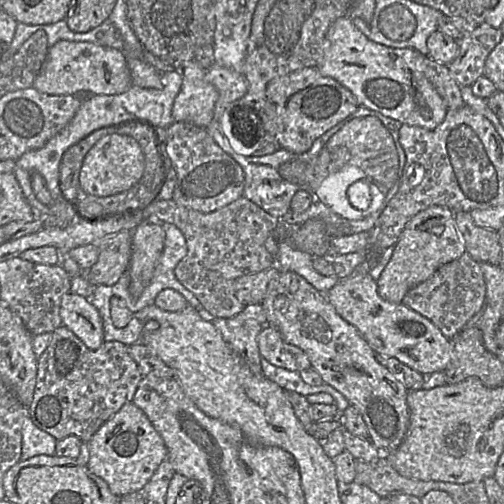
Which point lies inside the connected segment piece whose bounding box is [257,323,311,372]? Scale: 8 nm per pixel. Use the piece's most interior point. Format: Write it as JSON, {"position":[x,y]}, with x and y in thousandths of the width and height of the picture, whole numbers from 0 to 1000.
{"position":[542,690]}

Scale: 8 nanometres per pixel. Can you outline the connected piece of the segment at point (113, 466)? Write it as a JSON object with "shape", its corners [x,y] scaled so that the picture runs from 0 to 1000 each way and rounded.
{"shape":[[[262,796],[250,798],[210,835],[173,877],[175,931],[202,948],[218,974],[244,986],[280,970],[304,944],[317,921],[331,911],[331,889],[290,821]]]}

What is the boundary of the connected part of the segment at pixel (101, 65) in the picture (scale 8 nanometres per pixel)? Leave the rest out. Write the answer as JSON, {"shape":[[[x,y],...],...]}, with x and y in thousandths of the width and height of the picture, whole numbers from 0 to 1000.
{"shape":[[[121,79],[97,95],[65,173],[95,188],[228,188],[254,181],[262,157],[244,101],[179,83]]]}

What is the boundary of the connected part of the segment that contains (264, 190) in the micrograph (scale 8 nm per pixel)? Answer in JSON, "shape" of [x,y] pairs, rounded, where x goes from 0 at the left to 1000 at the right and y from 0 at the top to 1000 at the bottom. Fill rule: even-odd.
{"shape":[[[425,129],[409,139],[407,159],[433,181],[423,234],[409,256],[431,288],[480,331],[484,341],[482,391],[550,433],[558,442],[587,446],[615,435],[637,435],[649,446],[649,468],[653,472],[736,458],[770,401],[792,377],[798,361],[806,308],[792,282],[796,242],[714,208],[702,224],[629,274],[617,294],[601,306],[583,306],[558,292],[548,302],[526,310],[486,310],[470,304],[460,294],[454,274],[444,262],[444,224],[454,224],[458,234],[482,226],[470,222],[470,216],[474,216],[470,204],[490,183],[490,163],[484,147]],[[708,359],[720,359],[734,371],[734,407],[742,405],[744,387],[754,391],[758,409],[744,421],[734,425],[734,409],[726,417],[712,417],[696,407],[688,377],[696,365]]]}

